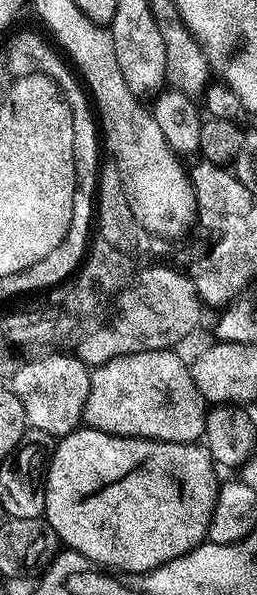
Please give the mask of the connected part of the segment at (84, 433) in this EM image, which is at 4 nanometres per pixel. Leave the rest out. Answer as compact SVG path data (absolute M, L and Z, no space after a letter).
M80 426L78 431L70 431L55 444L55 452L51 464L47 467L47 488L45 489L45 509L43 515L48 525L55 531L58 542L64 548L81 553L93 565L110 569L115 573L142 573L152 571L182 555L188 555L193 548L204 542L209 529L209 521L213 517L213 505L217 501L217 493L221 482L215 476L217 464L212 459L206 446L199 443L162 443L156 439L126 439L120 435L101 433L96 427Z

